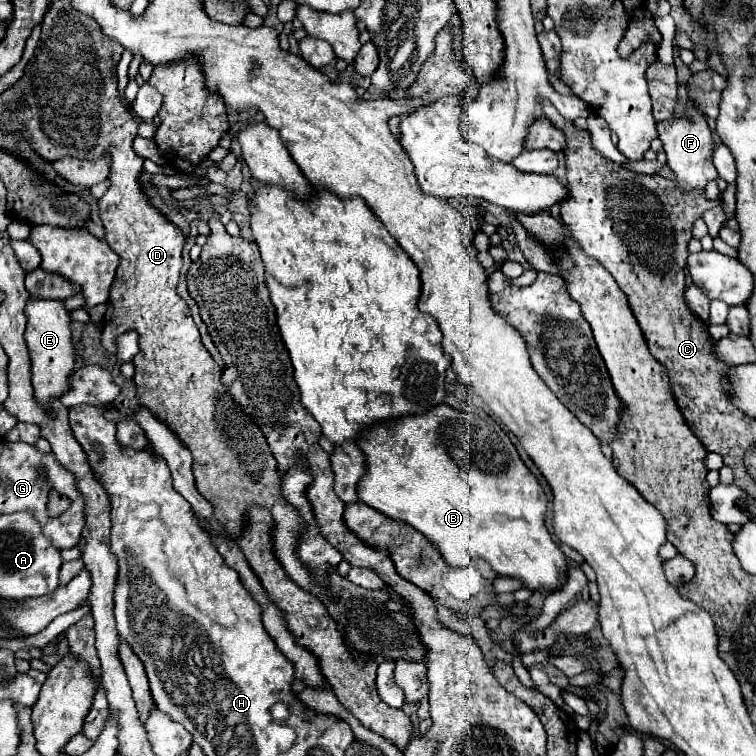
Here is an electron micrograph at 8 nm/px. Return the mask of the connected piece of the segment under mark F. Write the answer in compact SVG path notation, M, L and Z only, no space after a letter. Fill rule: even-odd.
M693 101L685 109L683 117L675 117L671 121L657 123L657 133L667 153L667 165L673 169L675 179L679 181L681 189L685 191L703 189L707 181L717 179L717 169L713 165L713 149L715 149L713 135L711 135L707 119L703 117L703 113L699 113L699 109L695 109Z

